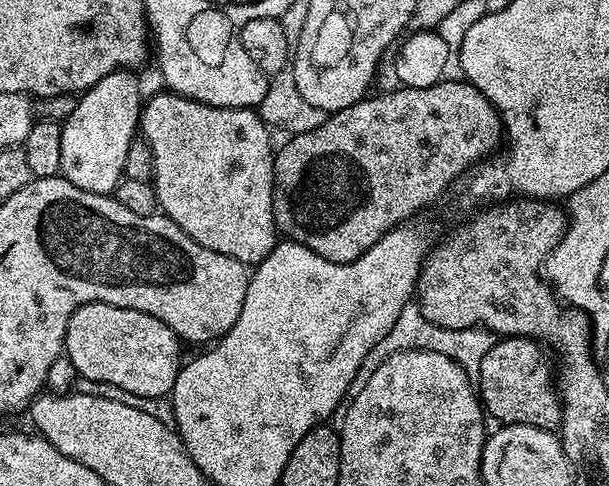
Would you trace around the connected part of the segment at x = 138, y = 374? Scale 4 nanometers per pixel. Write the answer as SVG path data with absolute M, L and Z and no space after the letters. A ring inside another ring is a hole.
M106 303L80 305L70 315L64 336L64 353L83 380L114 383L130 395L153 399L171 394L182 368L180 348L180 338L162 319Z

